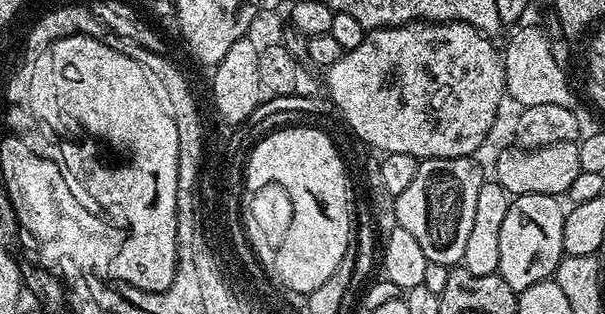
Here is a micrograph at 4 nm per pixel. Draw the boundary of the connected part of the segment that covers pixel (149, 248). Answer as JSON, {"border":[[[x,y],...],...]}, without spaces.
{"border":[[[78,34],[68,41],[59,42],[57,46],[54,46],[53,51],[53,64],[57,68],[57,76],[59,76],[59,84],[61,84],[61,92],[65,92],[63,98],[59,98],[59,104],[61,104],[61,114],[55,122],[59,124],[77,124],[77,128],[69,128],[73,132],[77,132],[77,137],[85,137],[87,145],[90,148],[96,148],[105,144],[105,138],[111,138],[115,140],[119,146],[125,146],[125,150],[129,150],[129,158],[125,166],[131,166],[131,168],[125,168],[125,174],[117,174],[117,176],[111,176],[111,174],[105,174],[105,176],[99,176],[99,178],[93,178],[91,182],[97,184],[93,186],[93,190],[97,192],[90,192],[88,197],[92,199],[94,203],[98,203],[101,206],[109,206],[112,211],[118,210],[119,212],[127,212],[127,218],[134,224],[133,238],[129,238],[129,242],[125,242],[125,250],[121,250],[118,260],[118,266],[115,270],[116,279],[119,278],[124,285],[134,286],[135,288],[143,288],[147,292],[163,292],[173,283],[175,280],[175,272],[177,271],[177,177],[174,175],[174,158],[176,153],[179,152],[179,132],[175,128],[174,122],[169,122],[169,119],[165,118],[165,114],[157,107],[157,102],[149,94],[149,87],[145,84],[145,79],[141,77],[141,72],[138,70],[139,64],[135,60],[131,60],[131,56],[127,56],[123,52],[119,52],[108,41],[100,38],[92,38],[91,36],[83,36]]]}

